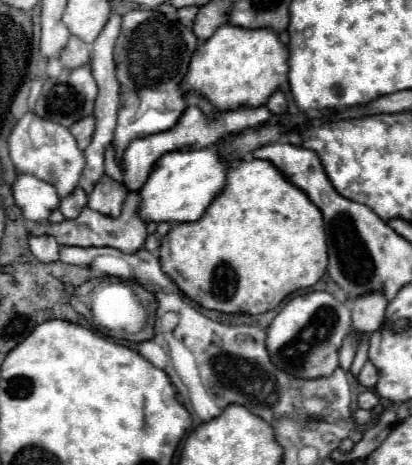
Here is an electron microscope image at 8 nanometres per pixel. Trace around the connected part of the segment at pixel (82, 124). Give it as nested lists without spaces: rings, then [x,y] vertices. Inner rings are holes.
[[[83,117],[81,121],[75,121],[69,127],[69,131],[77,139],[79,149],[85,149],[91,143],[91,137],[93,137],[93,131],[95,131],[95,119],[93,117]]]

